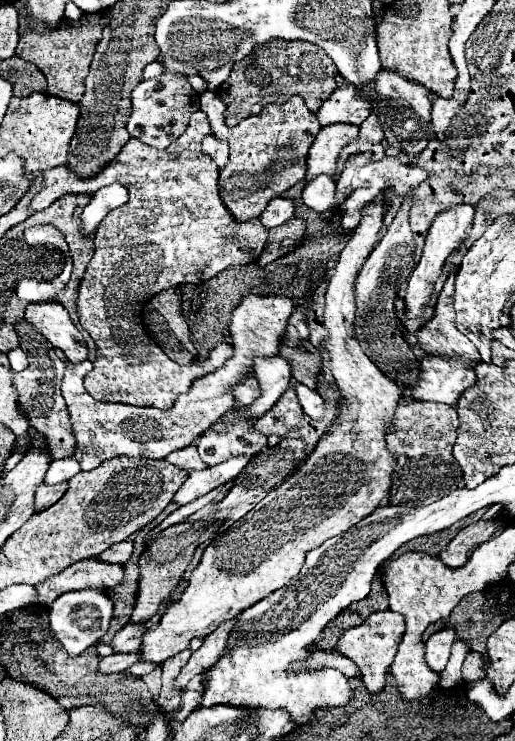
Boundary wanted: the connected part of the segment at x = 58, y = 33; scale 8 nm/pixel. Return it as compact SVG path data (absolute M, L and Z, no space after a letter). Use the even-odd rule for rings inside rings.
M82 14L80 20L62 20L54 30L46 30L44 24L20 18L20 42L16 46L16 56L32 62L40 68L48 82L48 94L78 102L84 94L84 76L88 74L94 50L102 38L102 28L108 18L104 14Z

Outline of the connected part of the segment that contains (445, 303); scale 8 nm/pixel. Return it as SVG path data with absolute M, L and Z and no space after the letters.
M450 270L446 282L444 282L444 288L442 292L438 294L438 302L434 306L434 316L418 330L414 332L414 338L416 338L416 346L426 354L426 356L438 356L438 358L444 358L444 360L460 360L464 366L476 366L480 362L480 354L476 350L476 346L464 336L458 332L456 328L456 322L454 322L454 272L456 270Z

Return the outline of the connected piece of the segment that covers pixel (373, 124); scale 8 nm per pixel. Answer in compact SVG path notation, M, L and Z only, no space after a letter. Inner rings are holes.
M370 114L370 116L359 126L359 137L342 149L337 159L339 172L334 180L340 178L340 173L344 168L345 161L350 154L372 152L376 154L378 160L381 160L385 156L385 150L381 145L383 138L384 131L378 116L376 116L376 114Z

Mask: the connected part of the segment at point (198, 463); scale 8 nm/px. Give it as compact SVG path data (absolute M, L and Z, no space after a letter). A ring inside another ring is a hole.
M196 444L186 446L186 448L178 450L178 452L172 452L166 460L168 460L170 464L182 468L182 470L188 470L188 472L206 468L206 464L204 464L204 462L200 460L200 456L198 456L198 448L196 448Z

